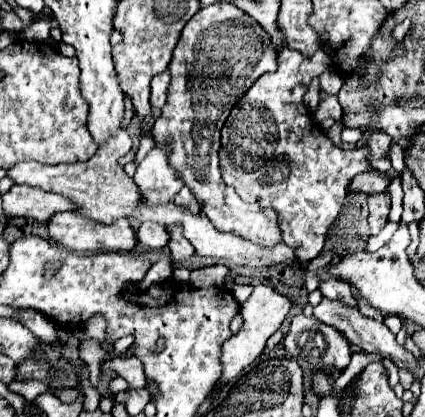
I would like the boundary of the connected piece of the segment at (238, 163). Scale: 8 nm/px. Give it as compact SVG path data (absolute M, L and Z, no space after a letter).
M284 47L278 53L278 69L270 75L262 75L260 79L256 79L256 83L242 97L246 99L246 103L236 105L232 109L222 129L222 149L220 149L222 177L230 181L230 187L242 189L242 197L246 203L258 203L262 207L272 207L278 211L284 243L288 243L288 247L296 251L296 257L300 261L310 261L318 257L320 249L324 247L324 239L330 225L336 221L336 217L342 211L350 179L370 169L368 145L356 147L354 151L340 149L326 137L320 123L304 105L304 93L308 91L312 79L316 79L322 71L330 67L332 59L328 59L328 55L324 55L322 49L316 55L312 55L312 59L304 59L300 51Z

